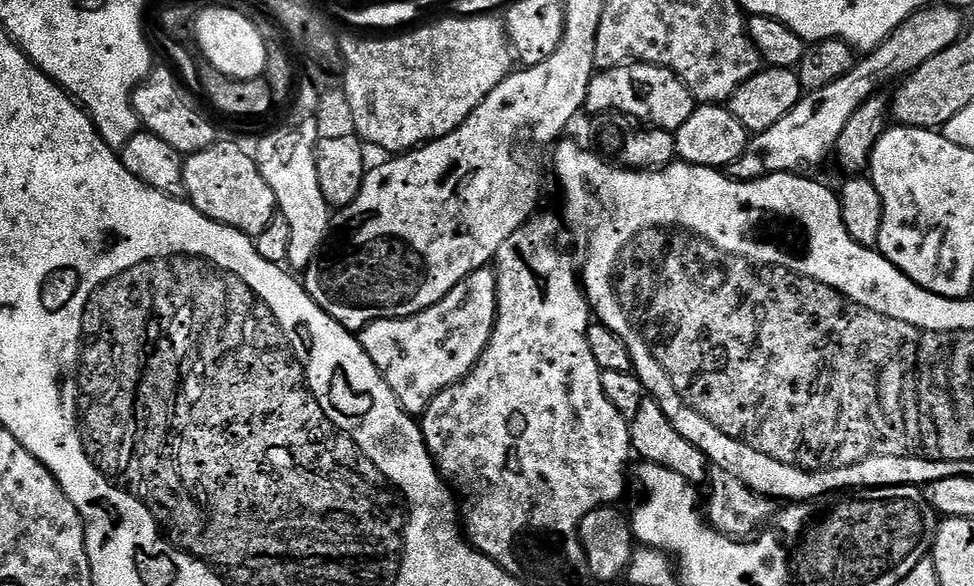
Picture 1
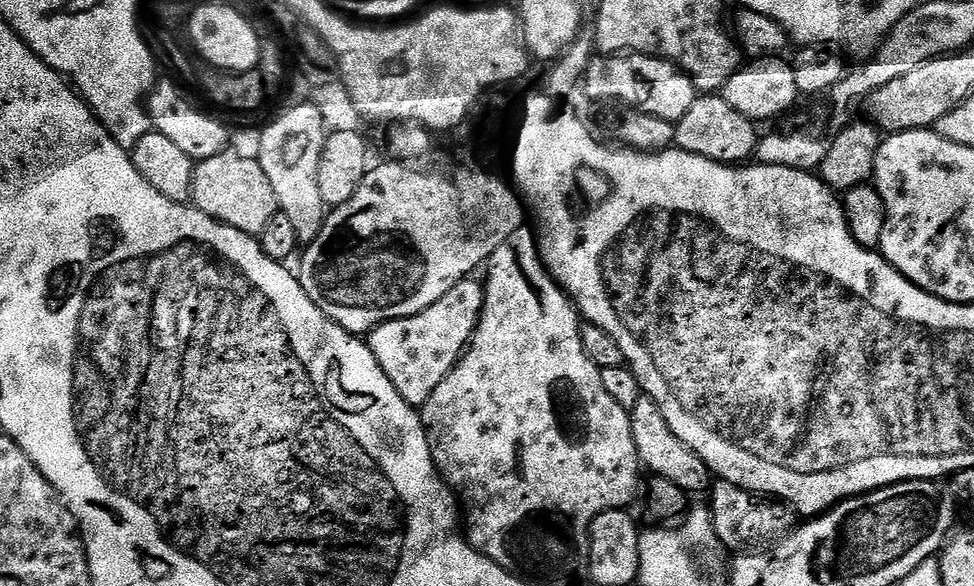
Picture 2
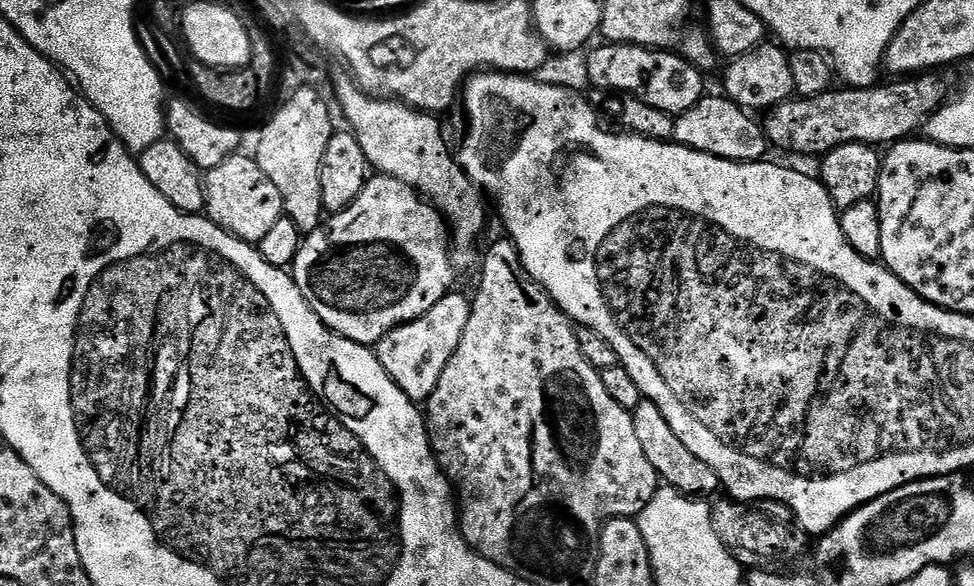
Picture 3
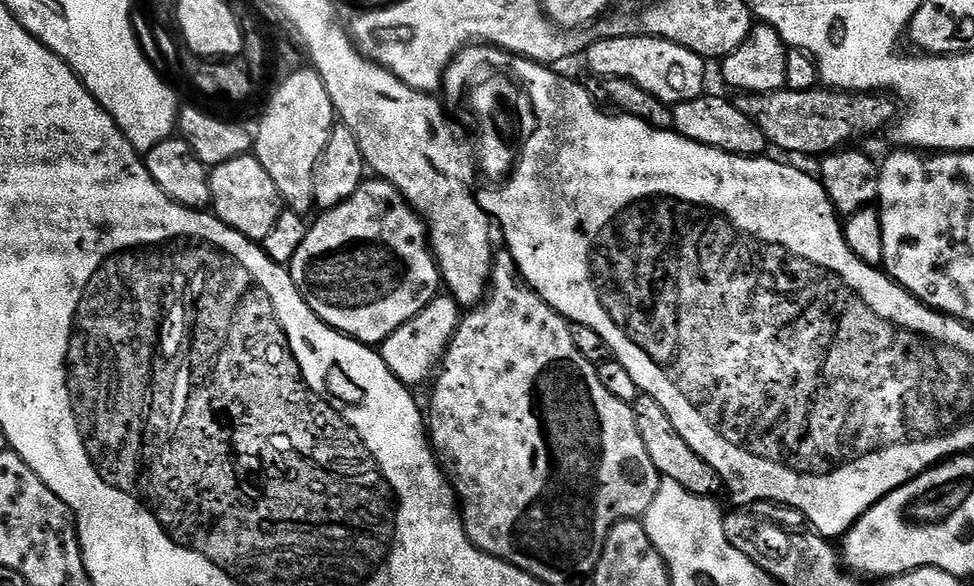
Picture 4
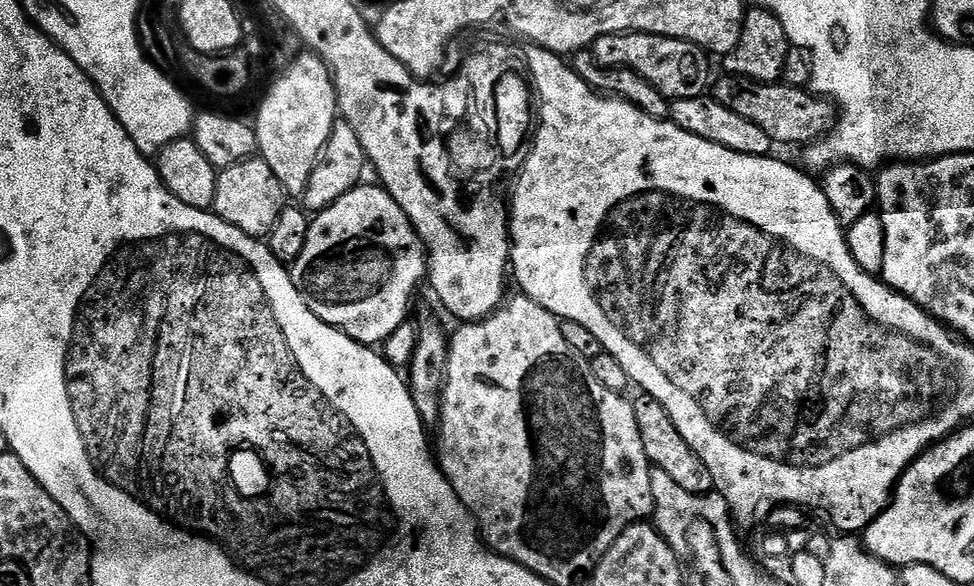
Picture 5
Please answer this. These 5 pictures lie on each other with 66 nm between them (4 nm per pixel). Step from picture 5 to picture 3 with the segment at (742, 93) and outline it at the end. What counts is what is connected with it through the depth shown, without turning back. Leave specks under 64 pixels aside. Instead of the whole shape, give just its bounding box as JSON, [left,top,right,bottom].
[762,74,945,158]

